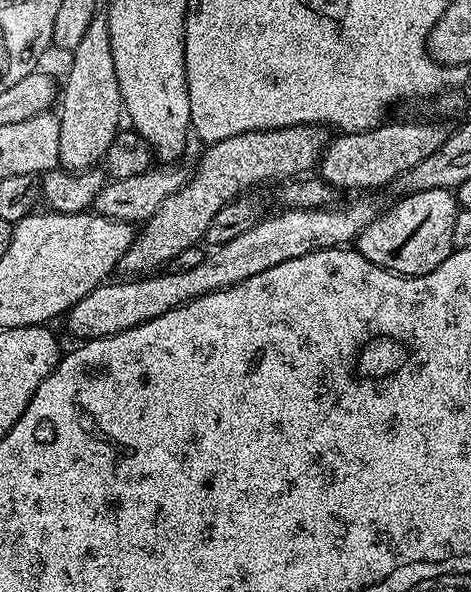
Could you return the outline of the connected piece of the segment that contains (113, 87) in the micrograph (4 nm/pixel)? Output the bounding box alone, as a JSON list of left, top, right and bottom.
[59,18,123,171]

